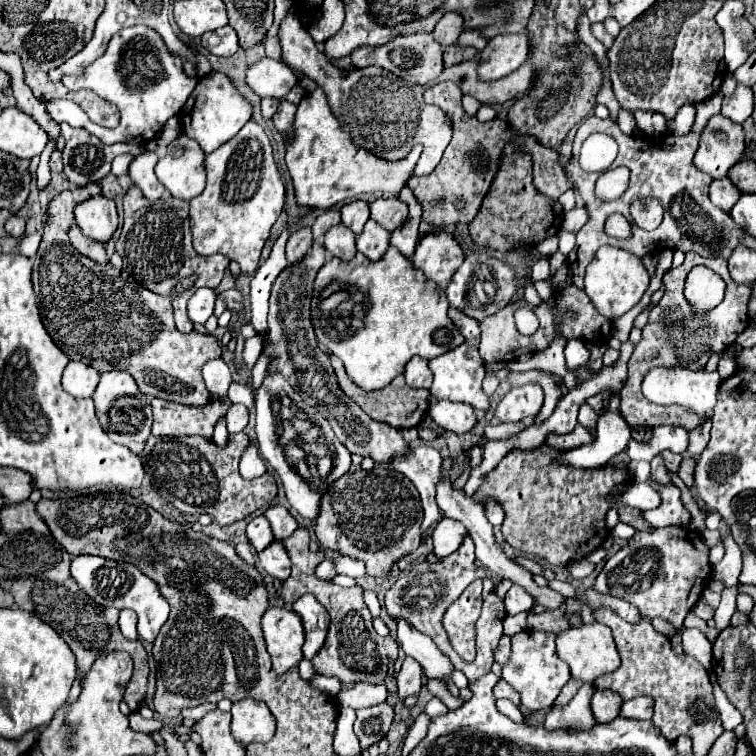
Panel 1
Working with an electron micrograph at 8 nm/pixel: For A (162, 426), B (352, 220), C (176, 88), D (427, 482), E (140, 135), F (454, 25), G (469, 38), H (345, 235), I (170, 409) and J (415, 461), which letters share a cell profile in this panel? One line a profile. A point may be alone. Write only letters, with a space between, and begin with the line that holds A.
A I
B
C E
D J
F
G
H

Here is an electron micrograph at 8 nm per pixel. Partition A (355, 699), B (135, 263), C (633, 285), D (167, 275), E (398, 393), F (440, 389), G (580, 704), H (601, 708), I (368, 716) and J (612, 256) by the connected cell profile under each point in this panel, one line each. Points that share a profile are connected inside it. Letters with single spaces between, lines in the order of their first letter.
A
B D
C J
E
F
G
H
I

